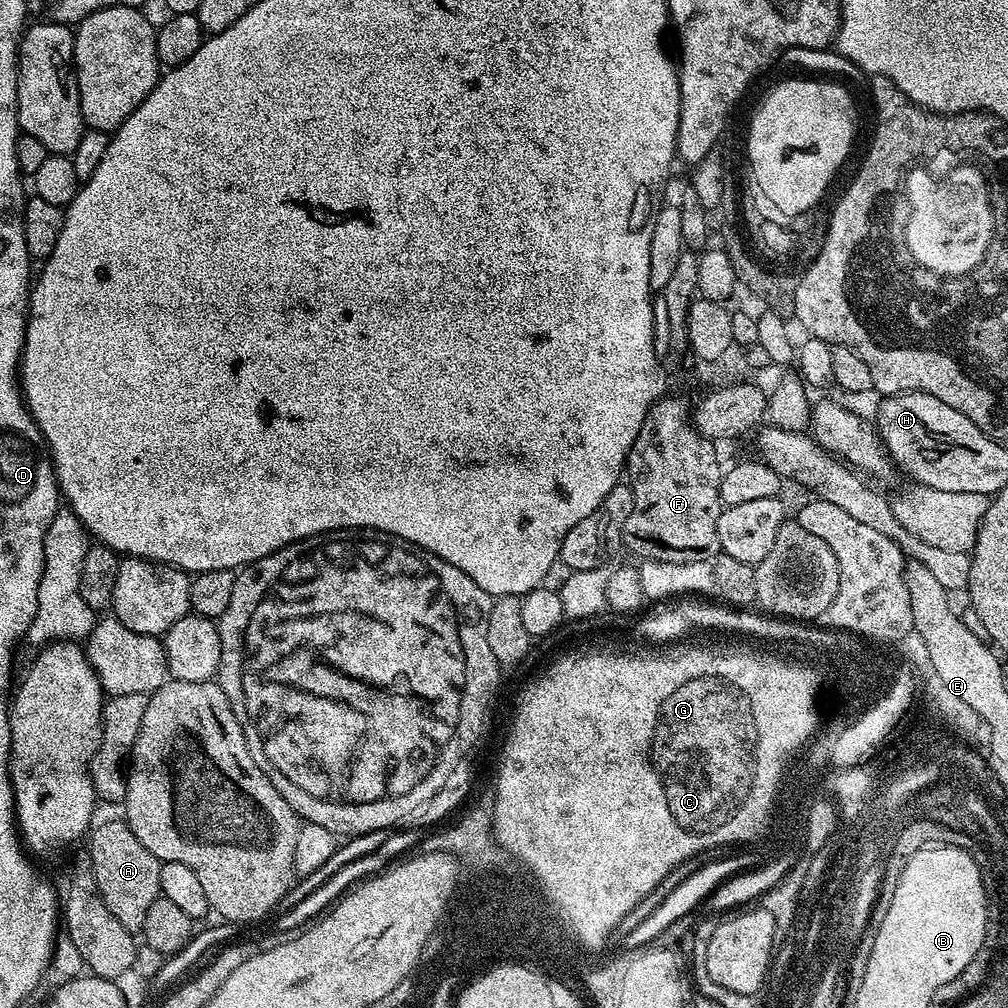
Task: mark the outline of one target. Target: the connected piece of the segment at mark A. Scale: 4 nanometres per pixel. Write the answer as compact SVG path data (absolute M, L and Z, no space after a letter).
M117 818L99 824L91 829L86 855L92 860L94 878L98 882L102 902L110 909L110 914L114 914L114 918L118 918L118 922L126 926L128 932L139 933L146 922L150 906L155 899L161 897L161 861L142 846L123 819Z

